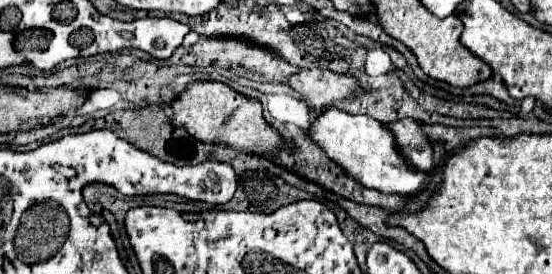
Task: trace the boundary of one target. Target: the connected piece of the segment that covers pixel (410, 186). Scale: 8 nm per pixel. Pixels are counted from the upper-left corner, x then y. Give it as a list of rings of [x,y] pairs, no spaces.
[[[328,107],[310,123],[306,135],[326,153],[330,161],[340,165],[346,175],[350,175],[364,187],[378,189],[382,193],[414,195],[420,191],[426,179],[424,173],[418,173],[400,157],[390,131],[386,131],[380,121],[368,115],[350,115],[336,107]]]

